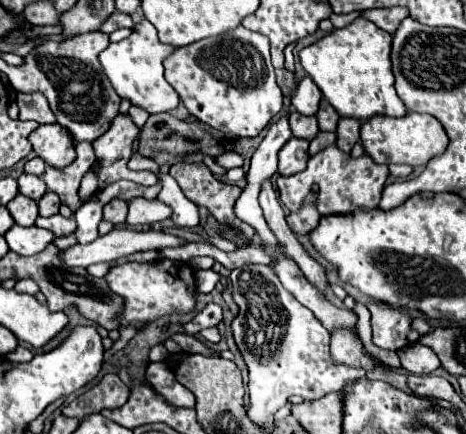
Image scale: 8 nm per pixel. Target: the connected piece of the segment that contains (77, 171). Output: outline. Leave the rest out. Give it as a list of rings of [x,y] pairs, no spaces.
[[[76,144],[76,154],[78,156],[70,166],[66,166],[66,168],[48,166],[46,174],[42,176],[48,190],[56,192],[60,196],[60,200],[70,206],[72,212],[76,212],[82,204],[80,198],[78,198],[80,180],[88,172],[88,168],[94,164],[92,144]]]

